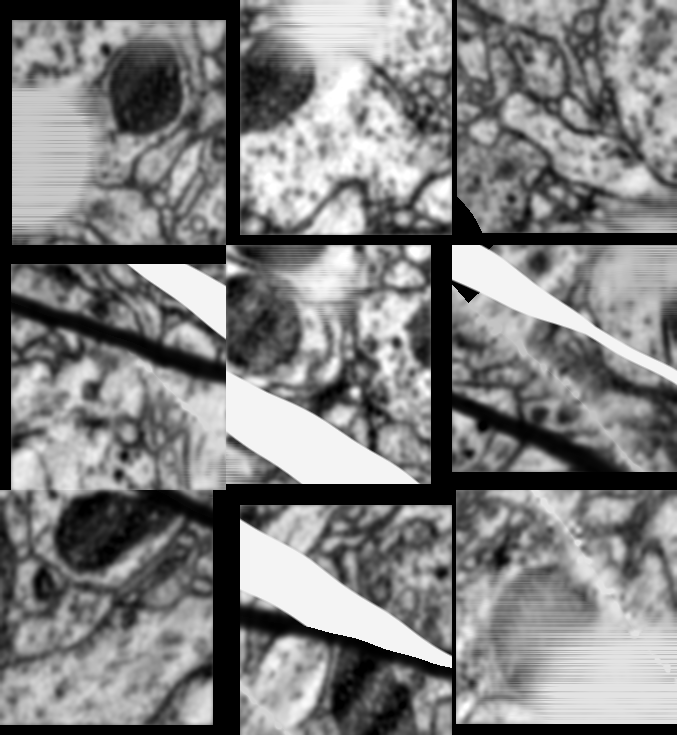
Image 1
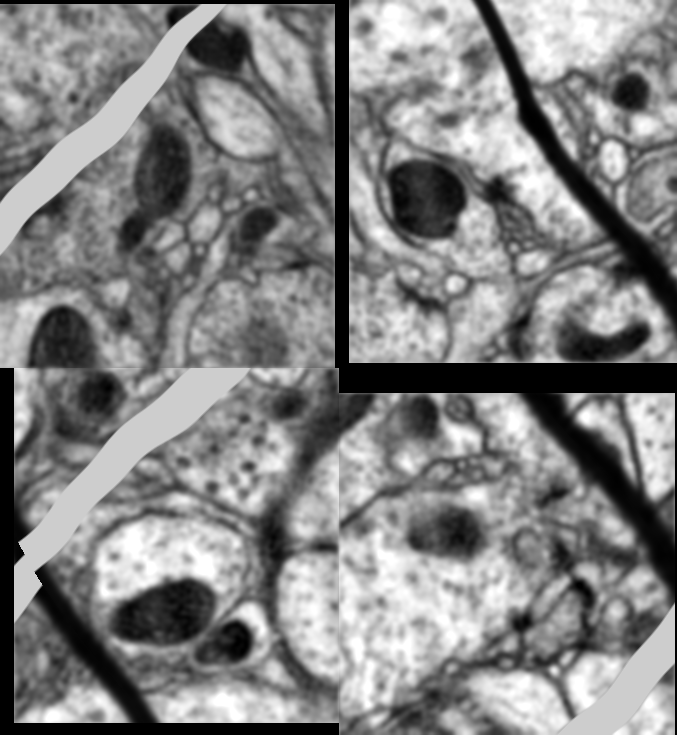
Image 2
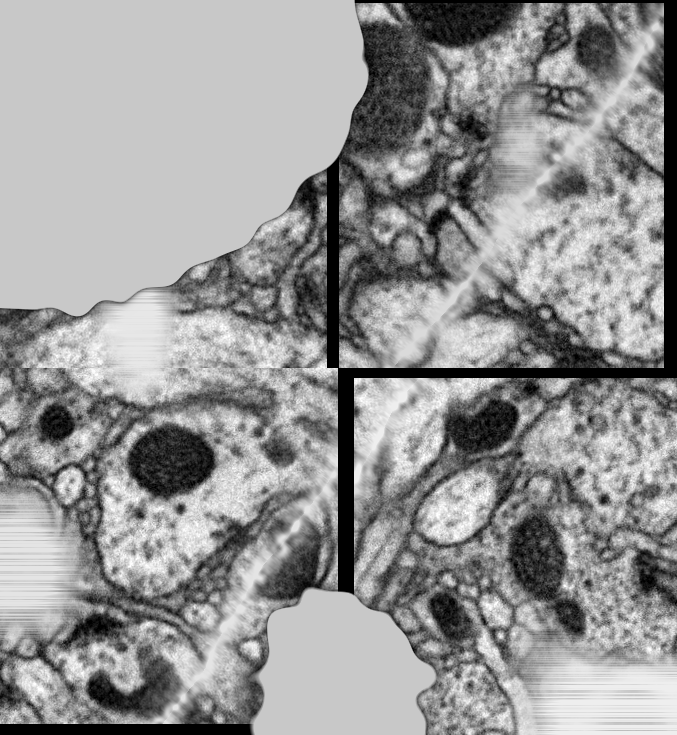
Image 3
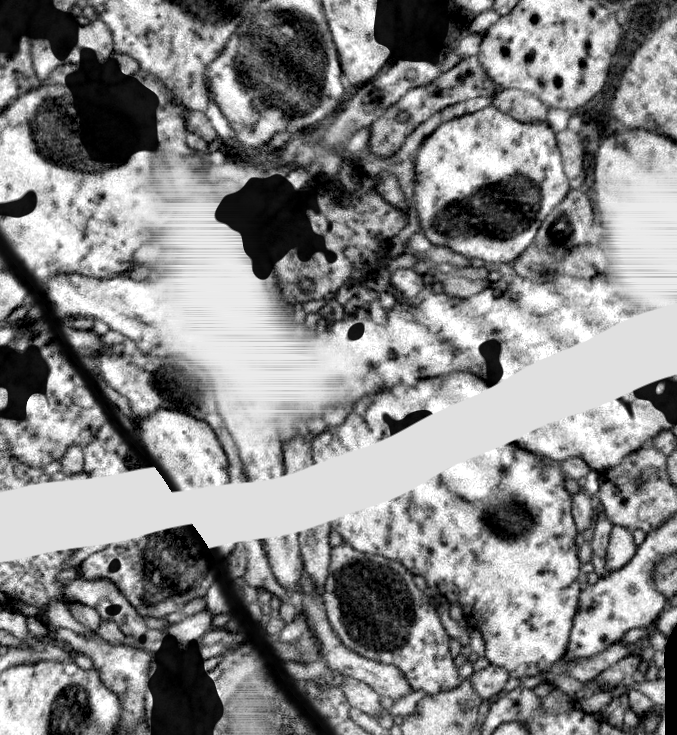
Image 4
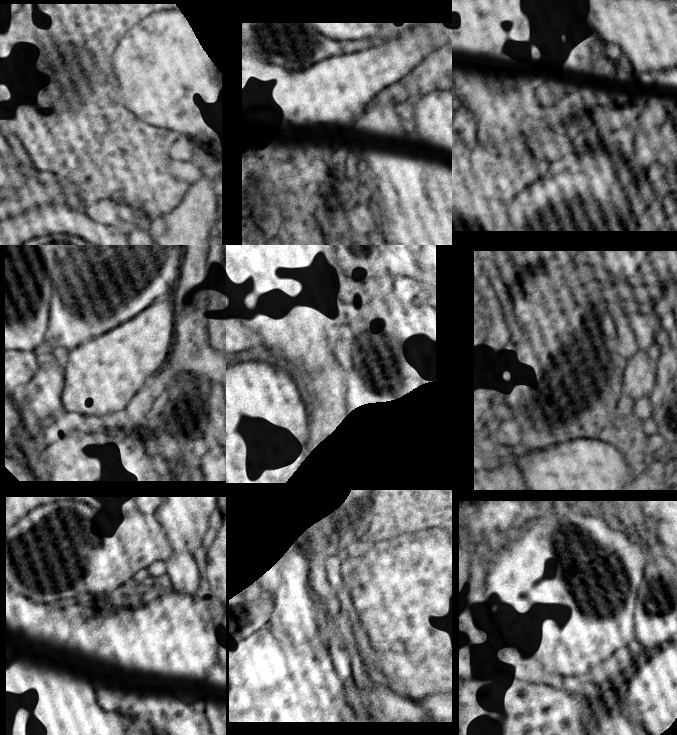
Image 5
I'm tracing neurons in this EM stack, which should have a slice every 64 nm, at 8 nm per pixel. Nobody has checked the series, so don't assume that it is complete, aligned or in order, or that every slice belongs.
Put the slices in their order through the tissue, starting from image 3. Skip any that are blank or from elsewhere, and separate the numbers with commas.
3, 2, 5, 4, 1

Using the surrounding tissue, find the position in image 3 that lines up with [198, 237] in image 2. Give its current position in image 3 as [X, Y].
[501, 621]

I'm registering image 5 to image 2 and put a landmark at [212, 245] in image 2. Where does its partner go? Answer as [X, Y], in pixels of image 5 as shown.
[661, 362]

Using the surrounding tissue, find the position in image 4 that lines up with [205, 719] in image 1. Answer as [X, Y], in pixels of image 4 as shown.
[481, 470]

